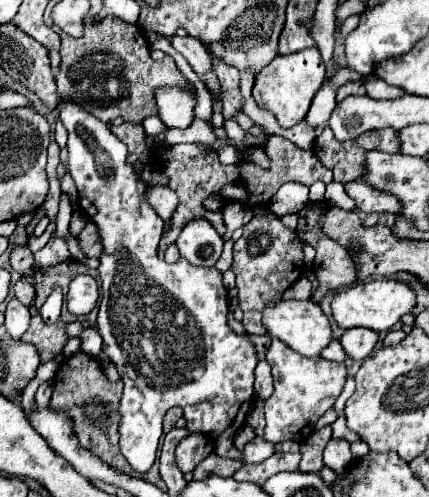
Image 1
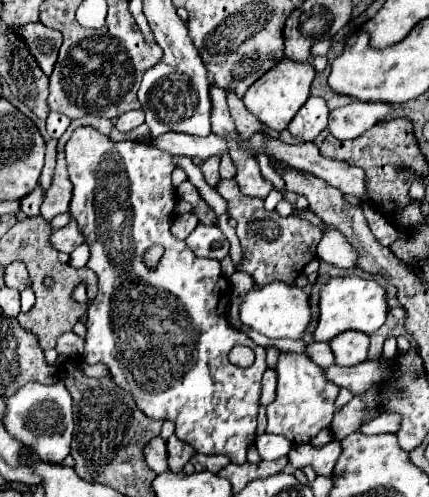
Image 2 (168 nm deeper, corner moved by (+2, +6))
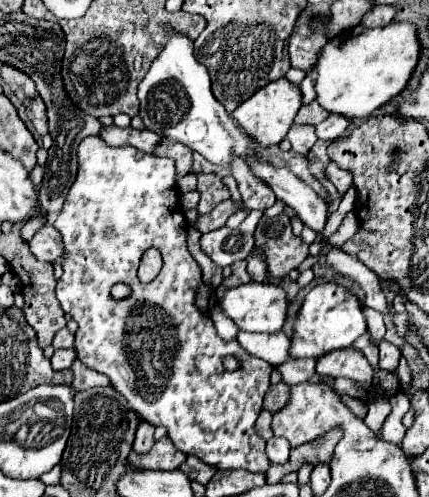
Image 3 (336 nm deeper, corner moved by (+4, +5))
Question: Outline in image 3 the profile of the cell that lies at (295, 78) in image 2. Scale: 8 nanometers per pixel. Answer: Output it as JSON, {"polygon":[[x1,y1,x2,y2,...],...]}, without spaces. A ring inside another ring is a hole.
{"polygon":[[279,79,271,81,271,85,265,85,243,105,239,105,239,109,233,111,233,119,261,147,273,147,285,139,299,109,301,109,301,91,295,85,291,85,287,79]]}

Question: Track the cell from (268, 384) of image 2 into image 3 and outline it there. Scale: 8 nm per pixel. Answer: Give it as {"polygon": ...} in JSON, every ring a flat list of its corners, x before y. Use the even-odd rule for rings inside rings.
{"polygon":[[283,381,277,385,271,385,271,389,265,395,265,409,269,413,277,413,279,409,283,409,283,405,287,405,287,401,289,401,289,391,291,391,291,387]]}

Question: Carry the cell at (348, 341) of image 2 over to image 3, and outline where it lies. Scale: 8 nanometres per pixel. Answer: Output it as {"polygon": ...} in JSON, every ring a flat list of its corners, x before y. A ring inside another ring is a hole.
{"polygon":[[337,349,331,351,327,355,323,355,321,359,317,359,317,367,315,371,319,375,327,375,327,377,349,377,353,381,359,383,369,383,373,379,373,369,369,365,369,361,365,359,365,355,357,349]]}

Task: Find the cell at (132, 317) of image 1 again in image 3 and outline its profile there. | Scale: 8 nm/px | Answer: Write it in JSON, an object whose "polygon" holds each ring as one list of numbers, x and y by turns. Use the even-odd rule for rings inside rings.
{"polygon":[[85,137,77,149,77,155,79,155,79,171,77,171,77,179,75,183,71,185,69,189,69,195,65,199,65,205,63,205,63,211,59,213,59,217,55,219,55,229,61,233,63,237,63,277,61,281,57,283,57,299,61,303,61,309,65,313,69,313,73,317,73,321,77,321,79,329,75,333,75,351,77,351,77,357,79,361,97,371,97,373,103,373,111,379,111,385,123,393,123,397,127,397,129,405,135,409,135,413,139,413,145,421,149,421,151,425,163,425,167,429,167,435,169,439,173,441,173,445,183,451,185,455,195,455,199,457,203,463,207,465,213,465,217,469,245,469,245,471,253,471,253,473,267,473,271,461,265,453,265,439,257,435,255,431,255,421,263,409,263,397,269,389,269,375,273,371,271,365,267,365,267,361,263,359,257,359,257,357,251,357,239,343,237,339,231,339,231,341,225,341,217,335,215,327,213,327,213,321,209,317,205,317,195,305,193,305,193,299,195,299,195,291,197,291,197,285,201,283,201,269,197,265,197,261,191,257,191,253,187,251,187,221,183,217,183,213,179,211,179,193,177,193,177,183,175,183,175,161,167,159,167,157,155,157,155,155,149,155,149,153,143,153,135,147,109,147,101,137],[147,249,159,249,161,257,163,257,163,269,161,273,151,281,151,283,141,283,139,277,137,277,137,267,139,267,139,261,143,257,143,253],[115,283,127,283,131,287,131,297,127,299,121,299,121,301,115,301,111,297,111,287],[227,355,233,355,241,365,237,371,227,371,223,367,223,357]]}

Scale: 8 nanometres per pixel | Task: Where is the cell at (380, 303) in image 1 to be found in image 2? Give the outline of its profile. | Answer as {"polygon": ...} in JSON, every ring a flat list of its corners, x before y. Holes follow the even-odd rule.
{"polygon":[[347,276,347,278,331,278,321,290,319,302,319,324,315,330,315,340,331,340,333,336,345,330,359,330,365,334,373,334,387,320,387,292,373,278]]}

